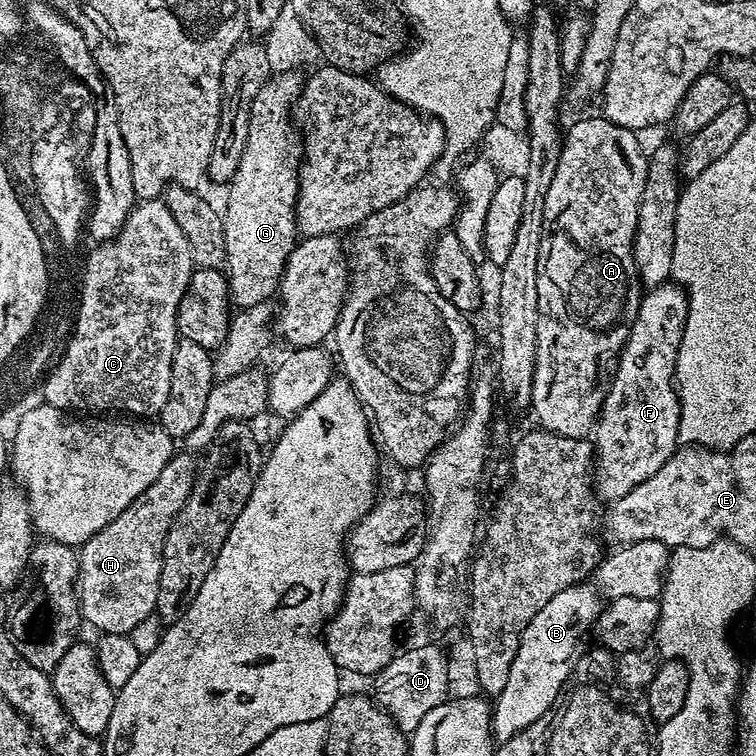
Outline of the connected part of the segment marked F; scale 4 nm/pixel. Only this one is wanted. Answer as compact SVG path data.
M675 282L641 295L634 326L620 349L594 429L594 489L601 501L622 498L676 453L680 399L676 393L678 346L688 317L688 293Z

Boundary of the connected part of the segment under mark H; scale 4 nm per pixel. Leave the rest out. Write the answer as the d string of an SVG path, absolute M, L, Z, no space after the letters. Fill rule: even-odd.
M174 454L166 466L162 466L162 474L126 506L98 534L94 534L86 543L79 545L80 577L76 580L76 596L80 599L80 615L96 628L101 628L101 633L113 632L119 636L131 634L138 622L156 611L158 598L158 578L162 574L162 558L164 557L164 539L174 522L174 518L182 510L186 498L190 498L190 490L196 481L198 460L192 454Z

